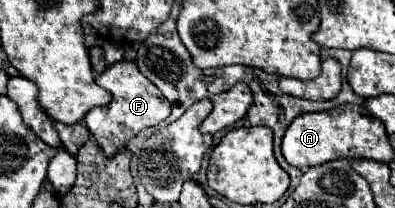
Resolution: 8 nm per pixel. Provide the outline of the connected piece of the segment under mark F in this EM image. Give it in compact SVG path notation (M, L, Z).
M120 61L110 65L102 75L98 75L96 83L110 91L112 101L104 107L94 107L92 111L88 111L88 115L84 117L84 123L90 131L90 135L94 137L94 141L100 145L100 149L104 151L104 155L116 155L116 151L120 151L138 131L150 127L150 125L158 125L164 119L168 119L170 115L170 103L160 95L160 91L138 71L136 63L130 61Z

